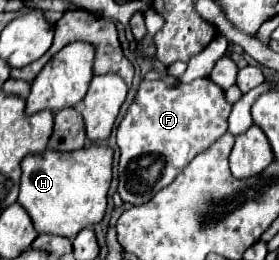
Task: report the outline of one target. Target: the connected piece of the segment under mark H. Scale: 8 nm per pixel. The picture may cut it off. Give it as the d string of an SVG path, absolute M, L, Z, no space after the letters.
M88 143L82 151L74 151L74 153L58 153L58 151L46 149L44 153L28 155L22 161L18 203L26 209L26 213L30 215L34 223L34 229L40 235L50 233L50 235L72 239L82 229L102 221L104 211L106 211L106 195L108 195L110 181L112 181L112 149L102 147L102 145L92 145L92 143Z

